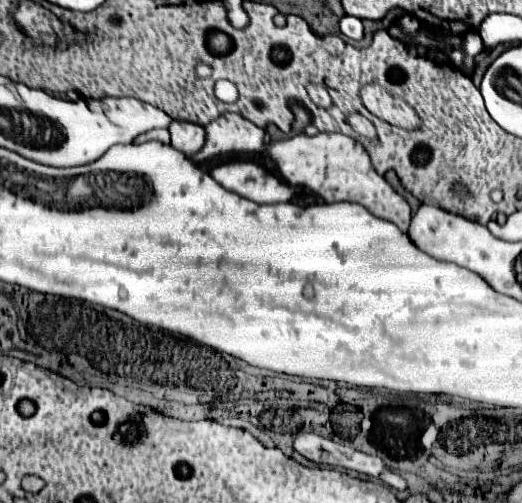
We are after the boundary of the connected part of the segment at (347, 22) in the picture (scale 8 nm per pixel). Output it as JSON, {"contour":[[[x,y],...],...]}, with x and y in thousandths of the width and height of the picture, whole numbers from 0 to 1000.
{"contour":[[[657,32],[653,40],[649,40],[649,60],[665,72],[665,76],[672,76],[672,80],[692,80],[695,76],[695,48],[692,48],[692,40],[688,36],[680,36],[680,32]]]}

